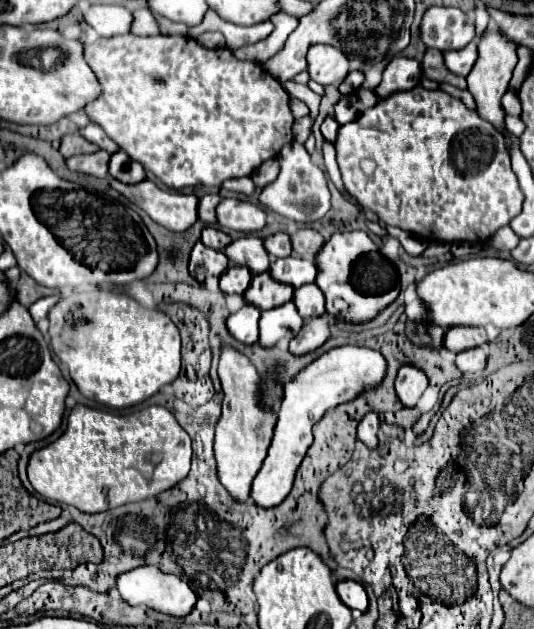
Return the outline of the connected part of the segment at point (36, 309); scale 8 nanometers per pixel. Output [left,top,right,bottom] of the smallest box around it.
[29,295,59,323]

